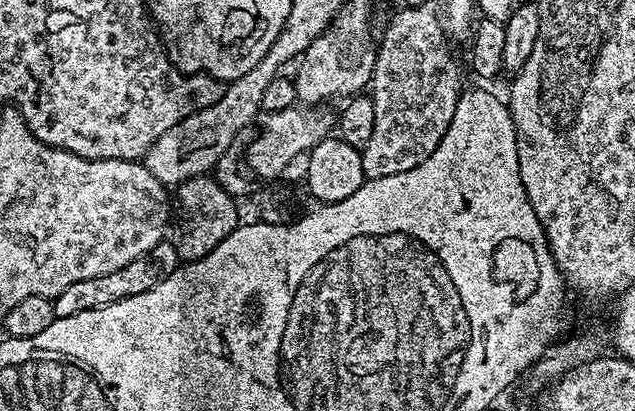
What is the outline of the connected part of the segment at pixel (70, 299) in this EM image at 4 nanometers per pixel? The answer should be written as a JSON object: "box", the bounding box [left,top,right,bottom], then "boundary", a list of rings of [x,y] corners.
{"box":[53,238,180,318],"boundary":[[[164,238],[157,242],[157,246],[153,246],[153,250],[145,250],[141,258],[133,258],[133,262],[121,266],[121,270],[113,270],[113,274],[101,274],[101,278],[85,278],[81,282],[73,282],[73,286],[68,286],[66,290],[61,290],[61,294],[53,300],[55,315],[58,318],[69,318],[73,314],[81,314],[81,310],[93,310],[121,302],[125,298],[133,298],[133,294],[145,294],[145,290],[153,290],[157,282],[165,282],[165,278],[169,278],[169,274],[173,274],[180,263],[172,241]]]}

